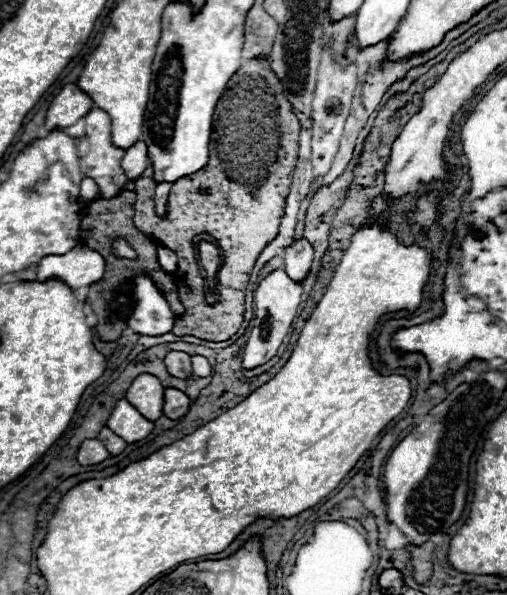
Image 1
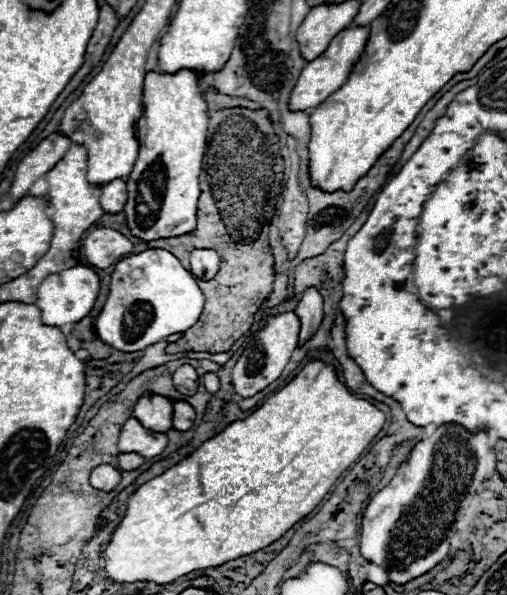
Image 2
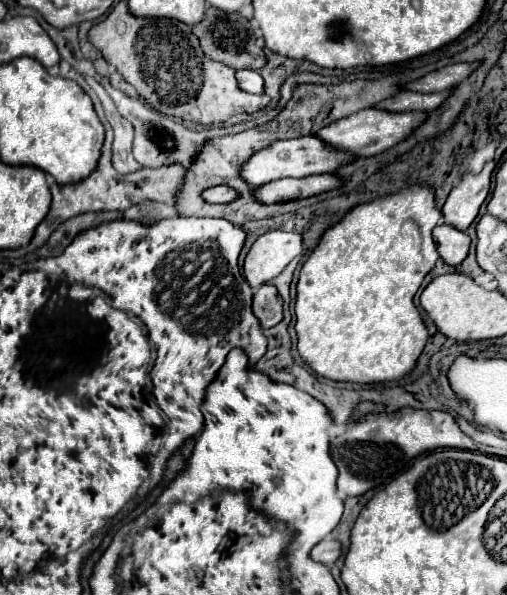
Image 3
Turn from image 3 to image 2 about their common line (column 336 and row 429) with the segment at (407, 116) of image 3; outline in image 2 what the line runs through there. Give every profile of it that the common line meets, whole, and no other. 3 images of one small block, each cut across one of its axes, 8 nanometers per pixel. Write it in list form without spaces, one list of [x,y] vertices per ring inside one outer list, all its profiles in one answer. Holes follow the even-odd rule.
[[[134,416],[126,420],[118,438],[120,452],[136,452],[144,458],[158,456],[166,448],[166,444],[168,444],[166,434],[146,430]]]

